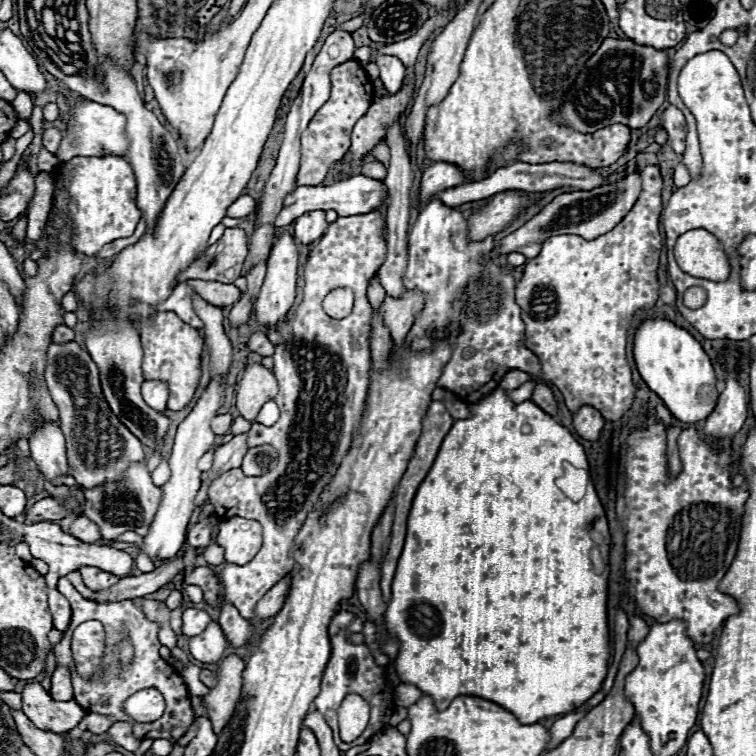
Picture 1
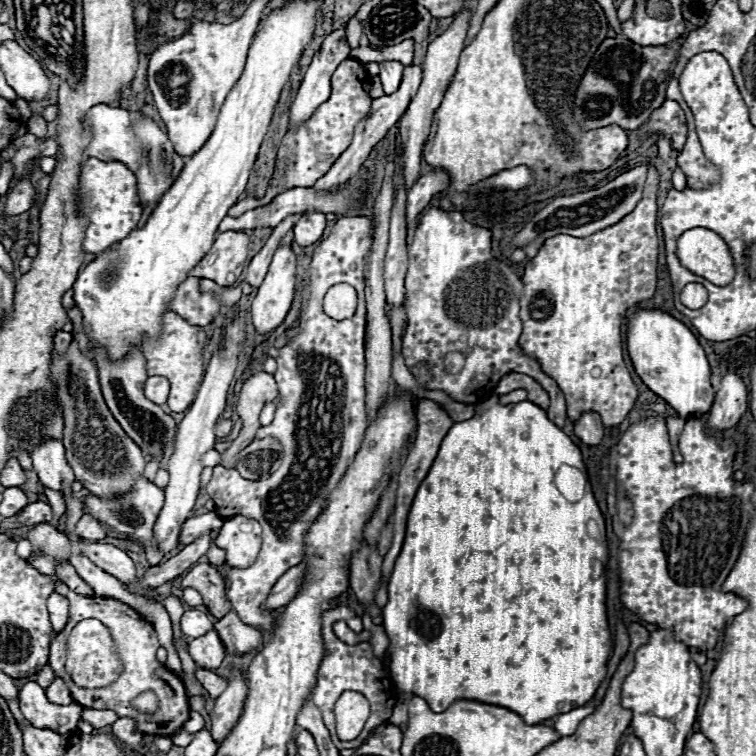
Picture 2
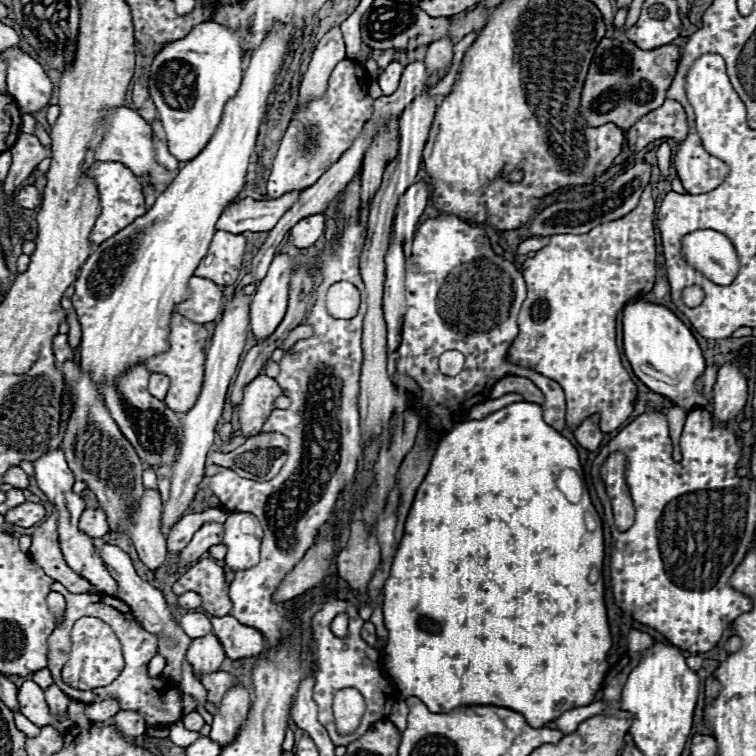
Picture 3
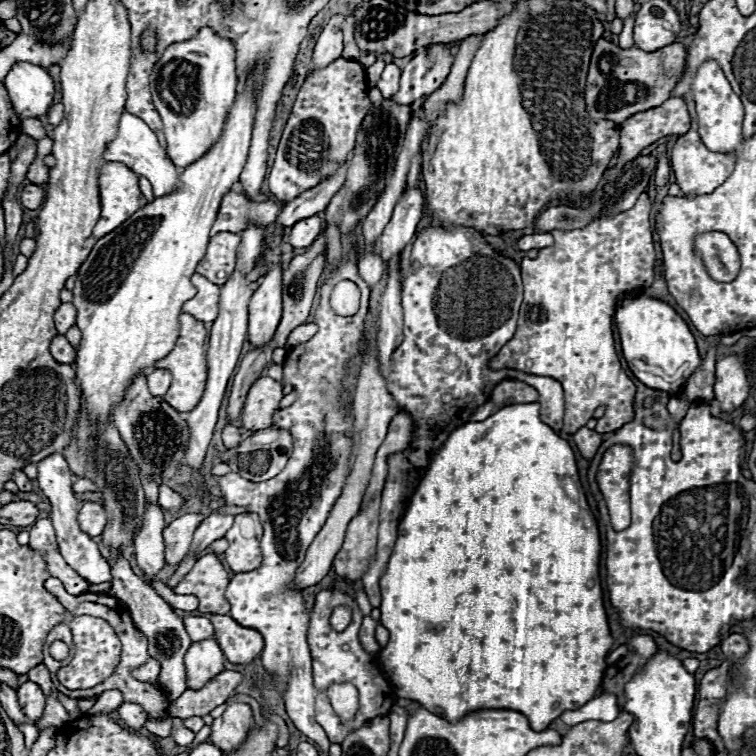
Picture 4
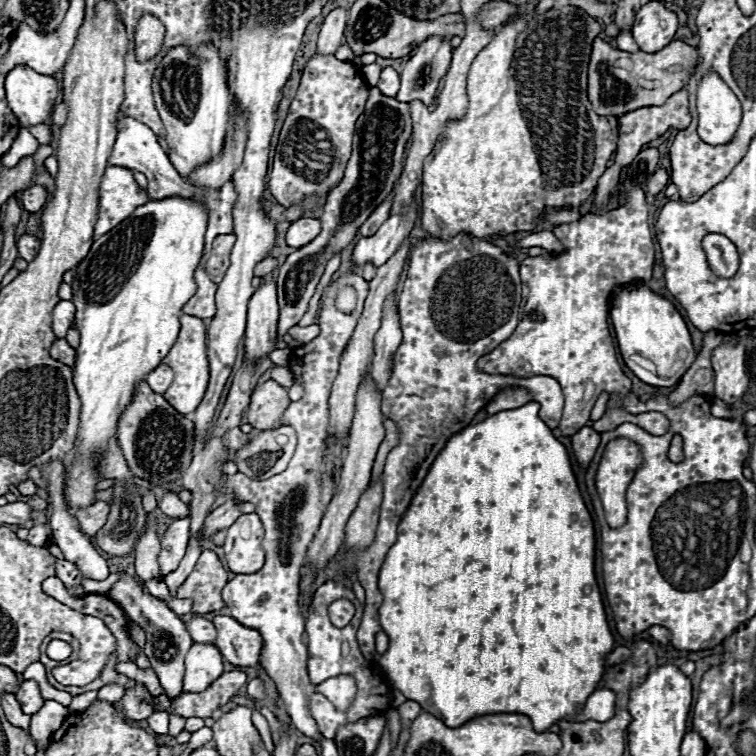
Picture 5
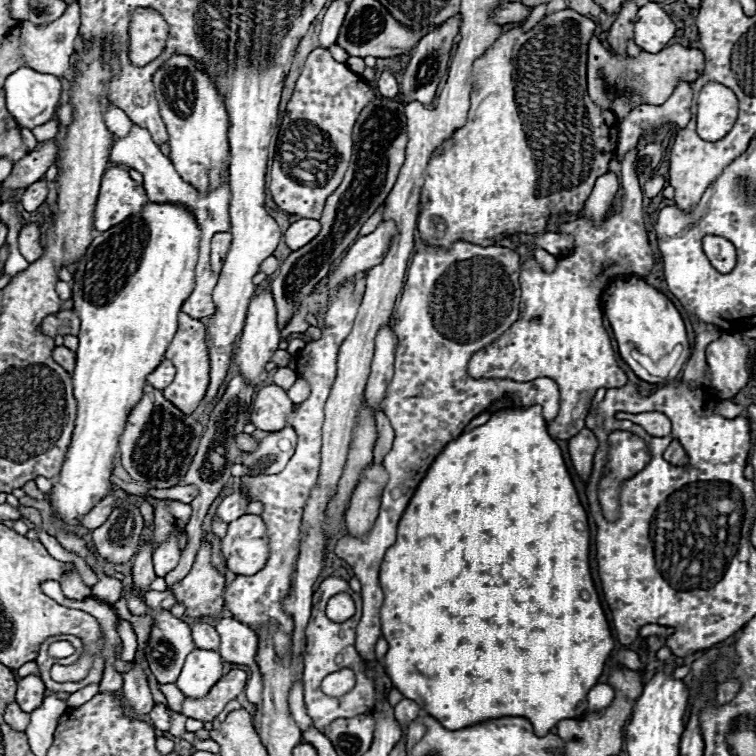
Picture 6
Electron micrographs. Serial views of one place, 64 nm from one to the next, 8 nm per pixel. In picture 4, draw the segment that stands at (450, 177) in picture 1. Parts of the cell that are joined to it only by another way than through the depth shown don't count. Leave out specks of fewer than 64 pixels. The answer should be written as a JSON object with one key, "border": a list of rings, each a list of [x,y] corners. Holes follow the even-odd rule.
{"border":[[[418,186],[406,190],[394,208],[392,220],[388,222],[376,244],[376,250],[382,256],[382,260],[388,260],[394,254],[402,252],[402,248],[412,240],[416,232],[416,224],[422,218],[422,210],[424,210],[422,190]]]}

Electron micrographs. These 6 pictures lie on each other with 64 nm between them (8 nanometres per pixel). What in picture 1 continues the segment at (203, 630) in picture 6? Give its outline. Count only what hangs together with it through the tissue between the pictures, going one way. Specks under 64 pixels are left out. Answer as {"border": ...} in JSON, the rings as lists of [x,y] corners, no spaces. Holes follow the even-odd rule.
{"border":[[[188,608],[184,614],[182,614],[182,620],[184,620],[184,626],[182,626],[182,632],[184,636],[196,636],[200,634],[208,622],[212,620],[208,612],[204,610],[196,610],[196,608]]]}

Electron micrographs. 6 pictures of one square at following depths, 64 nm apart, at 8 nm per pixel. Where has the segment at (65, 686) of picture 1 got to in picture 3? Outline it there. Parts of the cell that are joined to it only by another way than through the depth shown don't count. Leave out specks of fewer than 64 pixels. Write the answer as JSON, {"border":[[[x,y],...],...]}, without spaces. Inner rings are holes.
{"border":[[[52,684],[44,694],[46,694],[46,702],[48,702],[52,714],[62,714],[70,704],[70,698],[56,684]]]}

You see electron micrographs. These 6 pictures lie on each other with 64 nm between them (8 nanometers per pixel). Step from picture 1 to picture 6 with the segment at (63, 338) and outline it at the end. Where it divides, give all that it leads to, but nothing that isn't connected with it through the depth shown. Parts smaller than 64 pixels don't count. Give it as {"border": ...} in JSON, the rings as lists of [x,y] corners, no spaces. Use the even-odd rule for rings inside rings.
{"border":[[[56,346],[54,350],[52,350],[52,358],[58,362],[58,364],[62,364],[70,374],[74,372],[74,362],[76,362],[76,354],[72,352],[72,350],[68,350],[66,346]]]}

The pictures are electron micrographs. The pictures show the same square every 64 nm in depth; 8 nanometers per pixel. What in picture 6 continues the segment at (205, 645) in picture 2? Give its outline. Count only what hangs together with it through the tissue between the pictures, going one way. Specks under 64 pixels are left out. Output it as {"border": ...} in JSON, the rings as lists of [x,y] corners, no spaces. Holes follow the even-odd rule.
{"border":[[[192,650],[188,654],[176,686],[188,698],[202,698],[222,678],[222,660],[214,650]]]}

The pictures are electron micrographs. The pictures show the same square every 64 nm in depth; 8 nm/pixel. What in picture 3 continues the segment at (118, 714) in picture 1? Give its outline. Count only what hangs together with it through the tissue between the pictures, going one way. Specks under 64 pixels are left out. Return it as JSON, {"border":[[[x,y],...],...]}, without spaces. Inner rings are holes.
{"border":[[[60,582],[52,584],[54,592],[60,592],[66,598],[66,620],[52,632],[52,636],[48,638],[48,668],[52,672],[54,682],[72,698],[84,704],[96,704],[96,702],[104,702],[108,698],[116,698],[120,704],[120,710],[134,710],[140,712],[144,716],[146,728],[152,726],[172,726],[176,722],[182,720],[182,692],[178,690],[178,686],[174,682],[168,682],[168,678],[164,678],[162,674],[152,678],[148,676],[148,662],[152,660],[152,656],[156,654],[156,636],[148,634],[132,616],[132,610],[118,598],[106,596],[106,594],[72,594],[68,592]],[[82,616],[96,616],[100,620],[104,620],[108,626],[112,626],[114,634],[118,636],[120,644],[122,644],[122,652],[124,652],[124,660],[126,666],[122,670],[122,674],[108,684],[106,688],[96,688],[96,690],[76,690],[72,686],[68,686],[62,680],[61,670],[69,656],[63,656],[62,652],[71,650],[71,630],[74,622]]]}

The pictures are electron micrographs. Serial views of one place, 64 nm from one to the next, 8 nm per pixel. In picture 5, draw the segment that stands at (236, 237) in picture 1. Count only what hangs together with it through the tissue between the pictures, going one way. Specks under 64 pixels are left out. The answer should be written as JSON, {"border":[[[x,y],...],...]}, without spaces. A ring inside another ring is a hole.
{"border":[[[220,234],[212,242],[212,250],[206,262],[206,274],[212,278],[212,282],[220,284],[228,266],[230,266],[230,252],[236,242],[234,234]]]}

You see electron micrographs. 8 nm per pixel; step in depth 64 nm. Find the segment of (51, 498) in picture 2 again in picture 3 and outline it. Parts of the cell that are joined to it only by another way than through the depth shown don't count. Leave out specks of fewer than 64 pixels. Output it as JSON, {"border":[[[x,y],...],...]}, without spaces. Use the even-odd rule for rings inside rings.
{"border":[[[56,512],[50,514],[32,534],[32,548],[30,556],[32,560],[56,582],[64,584],[74,594],[92,594],[94,588],[90,582],[80,582],[80,575],[76,574],[68,564],[64,562],[64,556],[56,542]]]}

